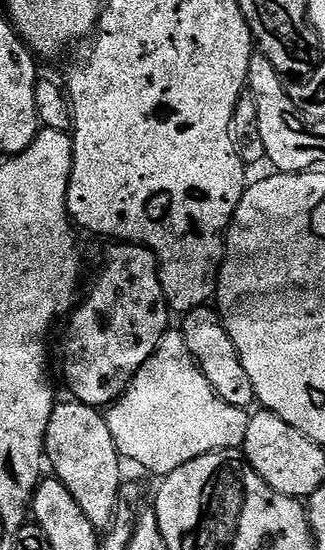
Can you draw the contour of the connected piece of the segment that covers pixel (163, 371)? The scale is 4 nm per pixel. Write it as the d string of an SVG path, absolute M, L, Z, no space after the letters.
M171 327L144 367L136 371L130 386L109 406L105 419L119 458L135 461L150 473L165 475L218 449L241 450L246 444L251 414L224 403L216 395L188 351L181 328Z

